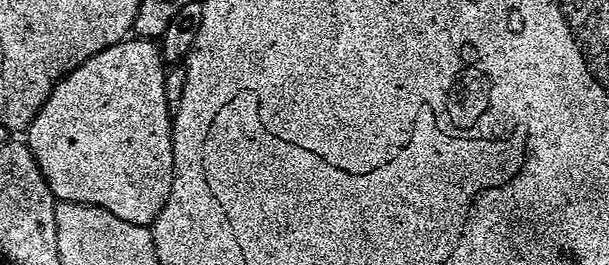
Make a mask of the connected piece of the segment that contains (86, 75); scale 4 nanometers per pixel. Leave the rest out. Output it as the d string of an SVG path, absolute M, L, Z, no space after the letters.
M133 36L106 47L106 51L98 51L86 63L79 65L74 71L67 73L54 87L52 94L46 99L46 103L38 111L38 115L33 119L32 124L26 130L26 144L36 157L37 165L44 175L45 181L49 185L55 199L59 201L73 201L78 204L96 205L110 211L117 221L151 226L156 218L160 216L162 207L170 199L172 190L172 180L176 174L176 164L174 163L174 147L172 146L172 122L174 120L173 110L168 108L166 99L166 62L161 54L160 46L155 40Z

